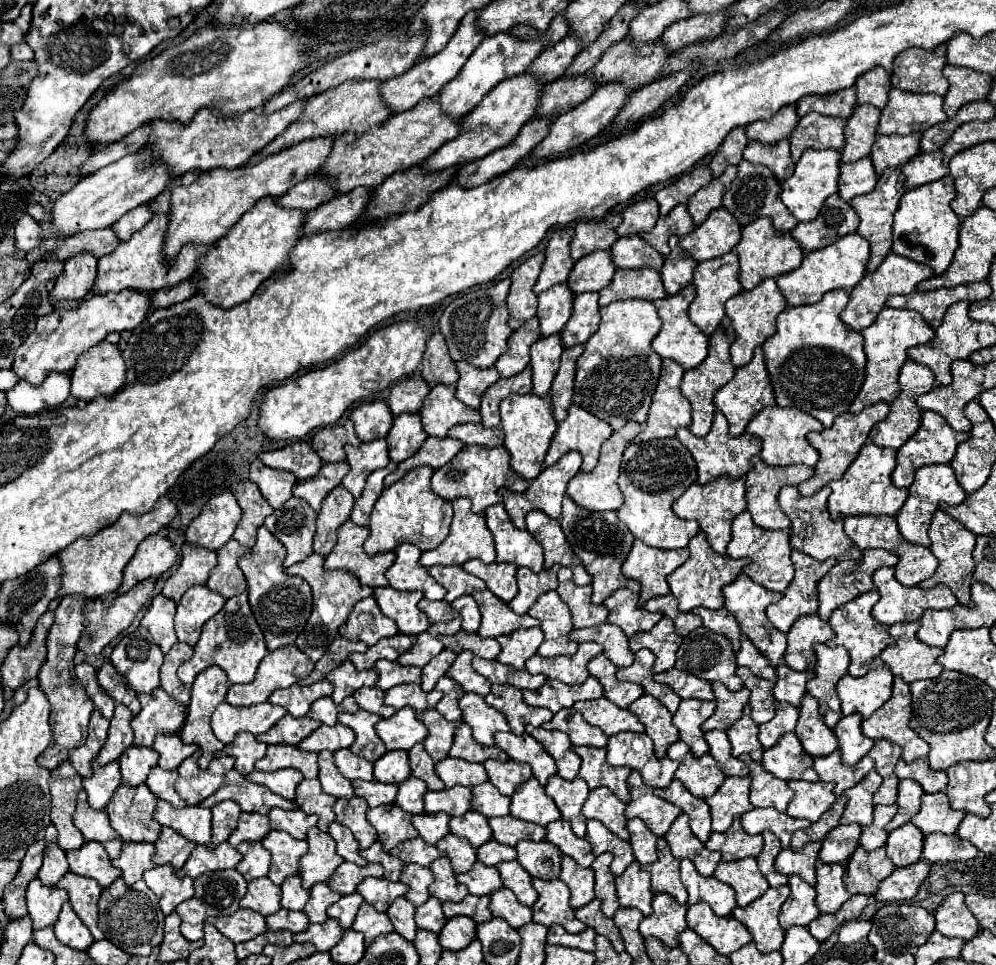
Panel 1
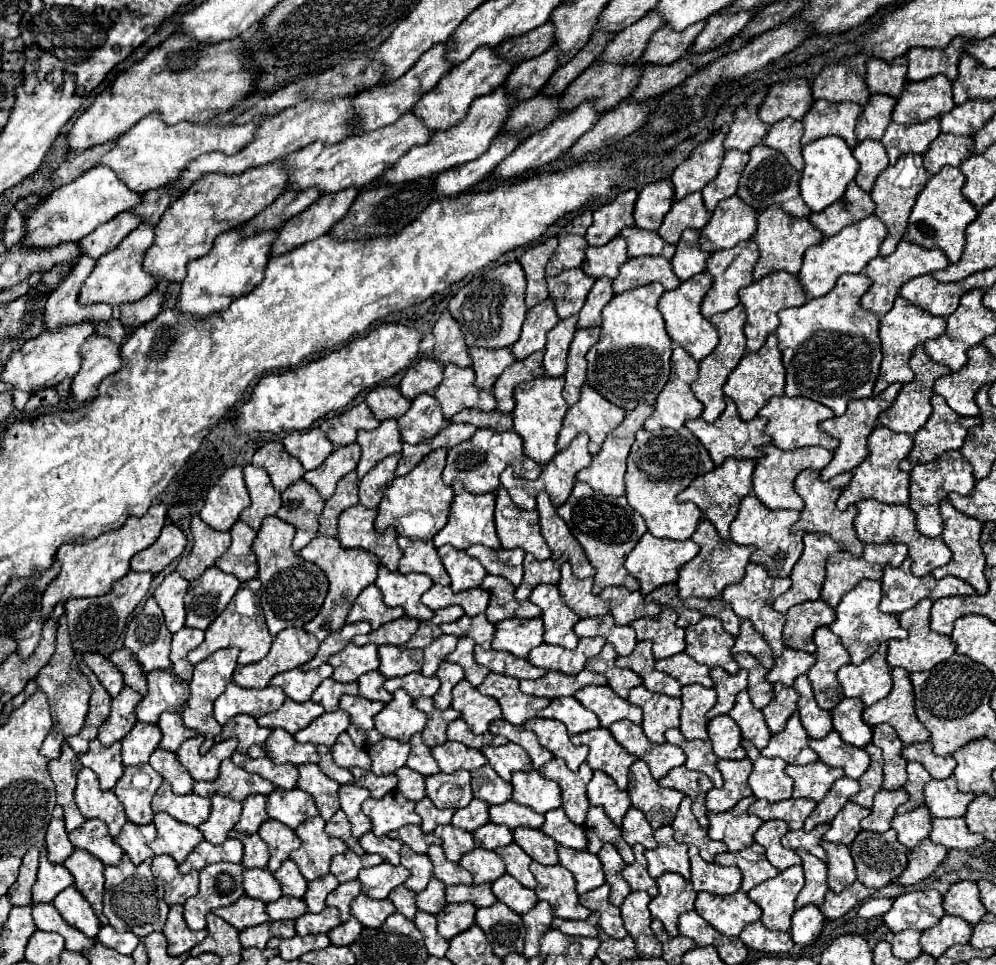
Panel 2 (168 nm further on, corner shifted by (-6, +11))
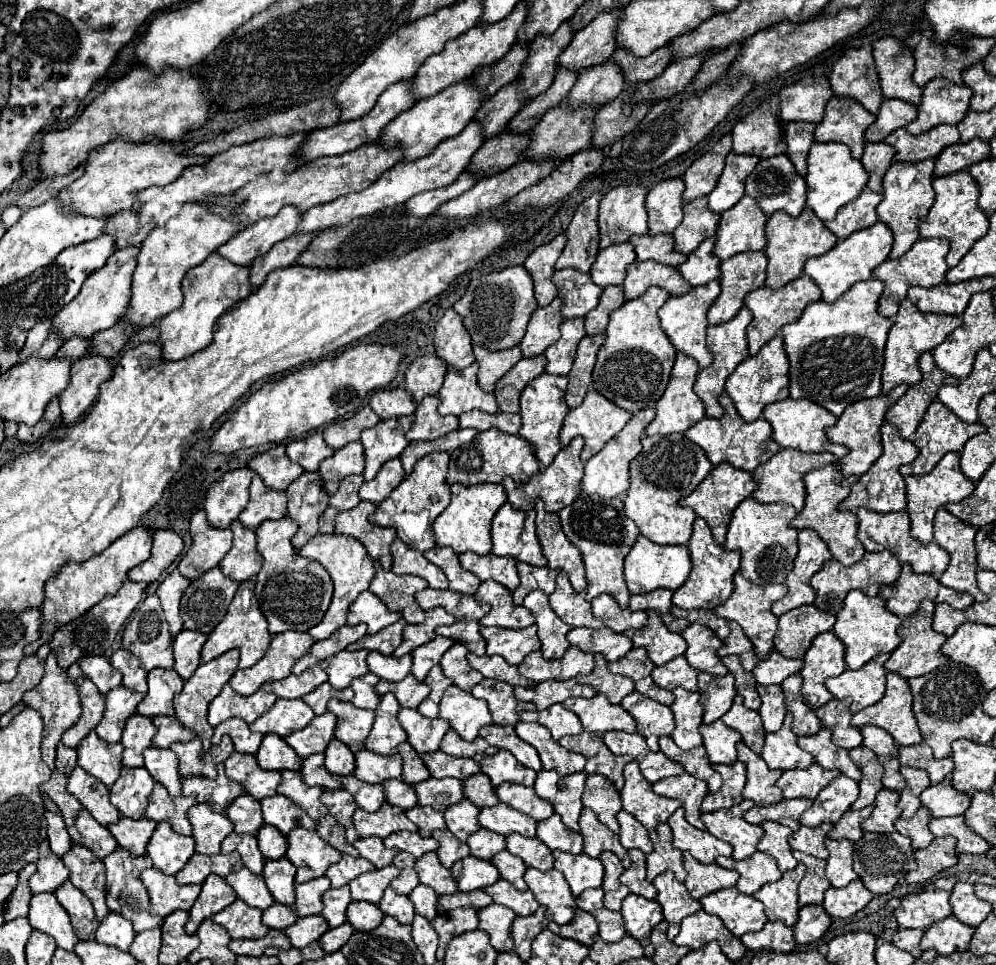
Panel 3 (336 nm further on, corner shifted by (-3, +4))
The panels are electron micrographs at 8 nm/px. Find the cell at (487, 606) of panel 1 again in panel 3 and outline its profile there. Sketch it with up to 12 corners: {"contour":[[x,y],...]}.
{"contour":[[483,581],[475,593],[491,611],[485,627],[525,629],[535,623],[525,607],[515,607],[511,591]]}

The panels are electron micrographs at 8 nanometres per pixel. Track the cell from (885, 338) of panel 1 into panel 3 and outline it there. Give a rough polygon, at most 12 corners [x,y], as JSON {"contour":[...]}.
{"contour":[[905,299],[889,331],[883,393],[921,381],[919,357],[961,327]]}

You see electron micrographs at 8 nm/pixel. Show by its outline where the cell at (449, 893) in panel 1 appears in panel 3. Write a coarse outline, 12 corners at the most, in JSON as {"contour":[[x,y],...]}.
{"contour":[[435,853],[417,859],[419,881],[437,895],[457,891],[451,871]]}

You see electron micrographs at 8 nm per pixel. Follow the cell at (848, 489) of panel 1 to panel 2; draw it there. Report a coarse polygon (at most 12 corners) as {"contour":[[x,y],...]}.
{"contour":[[876,426],[866,460],[836,506],[864,498],[908,504],[910,474],[898,468],[914,442]]}

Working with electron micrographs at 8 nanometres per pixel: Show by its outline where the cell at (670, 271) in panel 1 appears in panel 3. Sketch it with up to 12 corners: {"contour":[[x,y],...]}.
{"contour":[[715,239],[701,243],[679,265],[691,287],[719,279],[721,259]]}

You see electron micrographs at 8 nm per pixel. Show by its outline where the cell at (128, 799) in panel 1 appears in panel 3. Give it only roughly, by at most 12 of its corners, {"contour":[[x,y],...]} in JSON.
{"contour":[[121,767],[111,803],[139,819],[155,779],[145,767]]}

